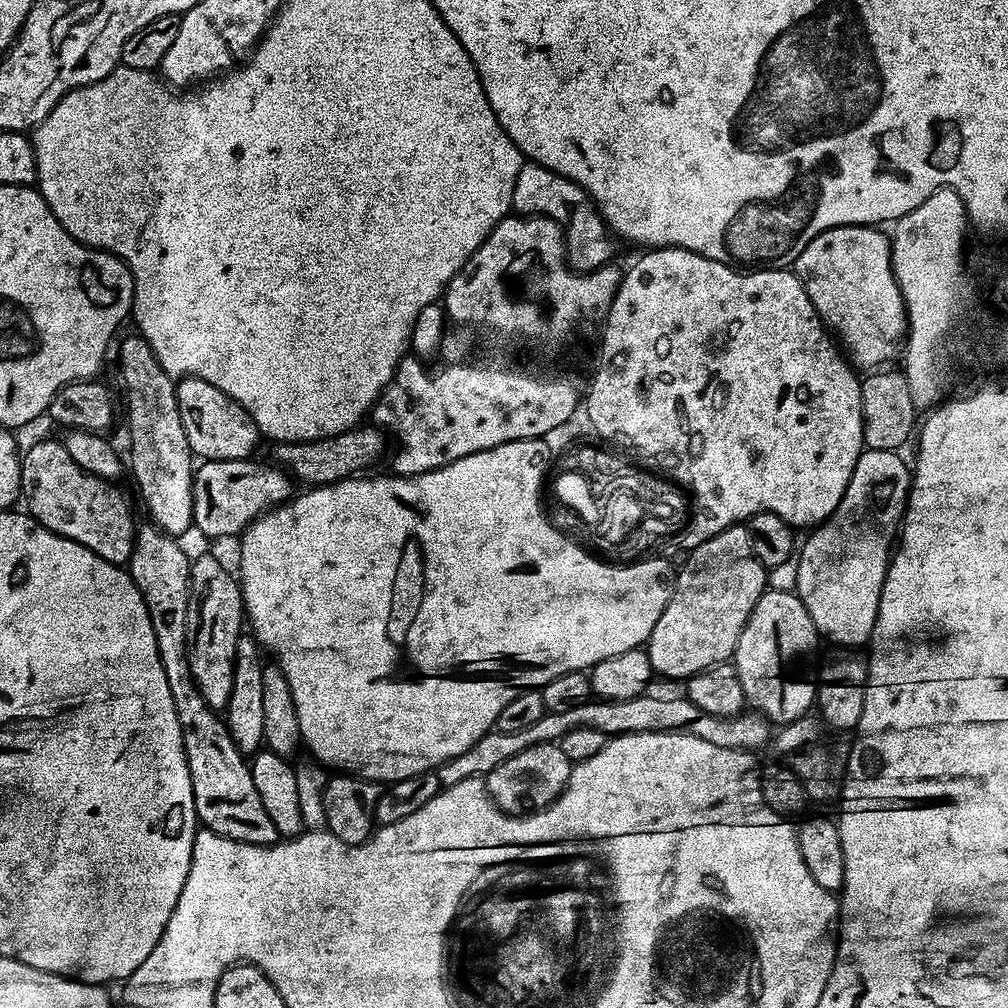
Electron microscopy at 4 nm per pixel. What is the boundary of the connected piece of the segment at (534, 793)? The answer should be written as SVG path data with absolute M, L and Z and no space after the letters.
M559 743L532 745L521 753L508 757L498 766L494 766L486 775L488 797L503 812L513 816L522 816L529 812L538 812L547 808L555 800L563 797L564 788L572 773L573 761L562 754Z

